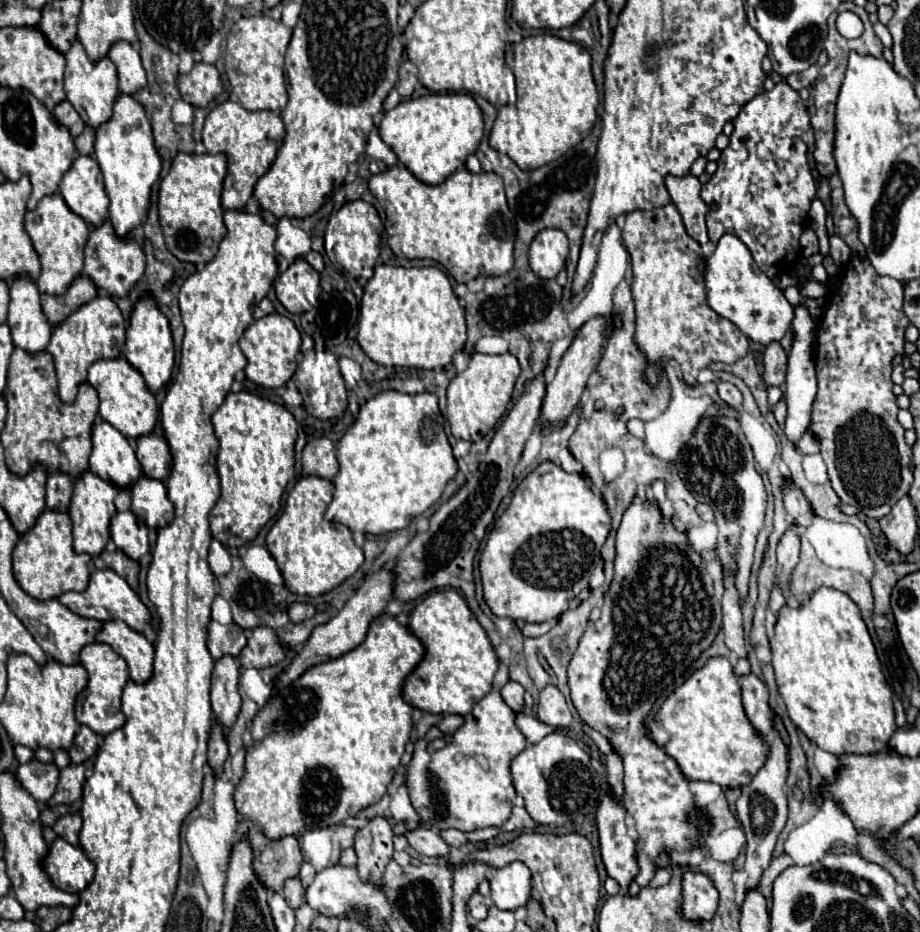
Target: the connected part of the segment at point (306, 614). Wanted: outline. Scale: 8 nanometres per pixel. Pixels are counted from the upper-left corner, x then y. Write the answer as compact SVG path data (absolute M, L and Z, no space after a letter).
M292 604L288 608L288 616L292 622L302 622L302 620L308 620L312 618L316 612L316 608L312 604Z

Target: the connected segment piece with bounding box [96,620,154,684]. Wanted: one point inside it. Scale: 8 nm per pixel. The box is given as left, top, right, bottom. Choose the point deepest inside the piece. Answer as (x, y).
(139, 654)

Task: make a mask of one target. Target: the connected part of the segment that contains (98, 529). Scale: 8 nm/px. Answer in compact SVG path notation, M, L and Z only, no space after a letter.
M90 470L82 472L74 480L74 492L72 492L68 514L74 526L74 550L76 552L86 552L86 554L96 556L106 548L106 542L110 540L110 530L108 530L110 518L116 512L114 508L116 494L118 494L118 488L114 484L110 484L108 480L102 480L100 476L92 474Z

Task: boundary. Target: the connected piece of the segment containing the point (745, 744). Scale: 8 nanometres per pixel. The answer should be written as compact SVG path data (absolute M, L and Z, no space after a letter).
M710 658L704 668L680 684L662 704L654 724L648 726L648 734L678 762L686 778L716 782L722 788L750 784L768 756L768 744L752 732L742 706L740 684L728 658Z

